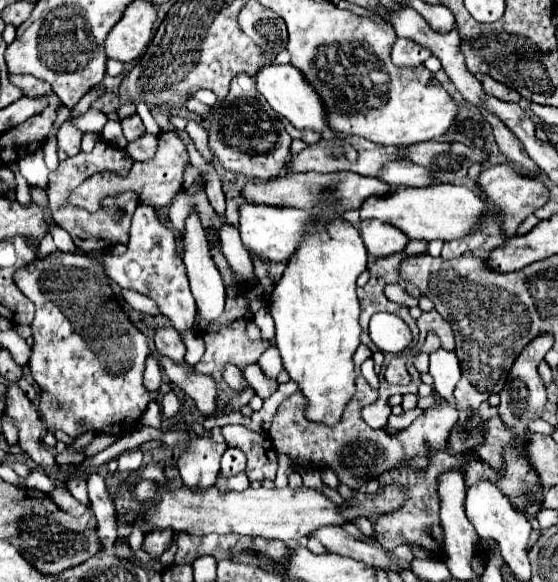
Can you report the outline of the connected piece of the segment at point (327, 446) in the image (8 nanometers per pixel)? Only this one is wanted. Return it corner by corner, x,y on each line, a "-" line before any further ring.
358,376
356,388
358,388
356,396
354,396
354,398
350,400
350,404
346,406
346,412
344,412
344,418
342,418
344,422
340,422
340,424
336,424
336,426
326,426
326,424
320,426
320,424
316,424
316,422
308,422
308,420
304,418
306,400
304,400
304,396
302,396
300,392
292,394
290,398
286,398
286,400
280,404
280,408
278,408
276,416
274,416
274,422
272,422
270,430
268,430
268,436
270,436
272,444
274,444
274,448
276,448
278,452
282,452
282,454
288,454
288,456
292,458
292,462
294,462
294,464
300,464
300,466
318,466
318,468
330,466
330,468
336,472
338,480
340,480
342,484
346,484
348,488
360,488
360,486
364,486
370,478
376,478
376,476
382,474
384,470
388,470
388,468
392,468
392,466
398,466
398,464
410,464
410,466
414,466
414,468
418,468
418,470
426,468
426,466
428,466
428,460
430,460
430,458
428,458
428,444
434,446
434,448
438,448
438,450
446,450
446,440
448,440
448,434
450,434
450,428
452,428
452,426
456,424
456,420
458,420
458,410
456,410
452,404
448,404
442,396
438,396
438,394
434,392
436,404
430,406
422,416
418,416
416,422
410,424
410,428
402,430
398,436
390,436
390,434
386,434
384,430
372,430
372,428
362,420
362,416
360,416
362,406
376,402
378,392
372,390
362,376

